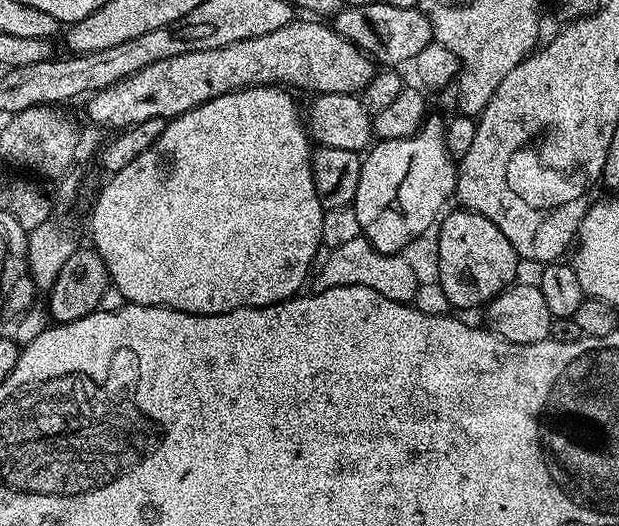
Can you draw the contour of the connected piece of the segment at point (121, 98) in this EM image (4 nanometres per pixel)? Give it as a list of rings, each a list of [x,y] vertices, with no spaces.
[[[294,21],[283,25],[283,29],[275,29],[275,33],[263,33],[263,37],[235,41],[219,49],[199,49],[195,53],[179,53],[179,57],[167,57],[163,61],[155,61],[155,65],[147,65],[139,69],[139,73],[119,81],[113,87],[92,92],[87,99],[89,104],[85,107],[85,115],[91,122],[98,123],[101,127],[124,129],[133,127],[139,121],[151,121],[151,117],[159,117],[166,121],[174,119],[176,115],[182,115],[183,112],[195,109],[229,91],[240,91],[243,87],[288,85],[293,89],[302,87],[303,90],[309,91],[308,93],[319,95],[360,93],[373,80],[374,60],[351,41],[343,38],[330,24],[328,27],[325,24],[328,22],[309,22],[313,23]]]

